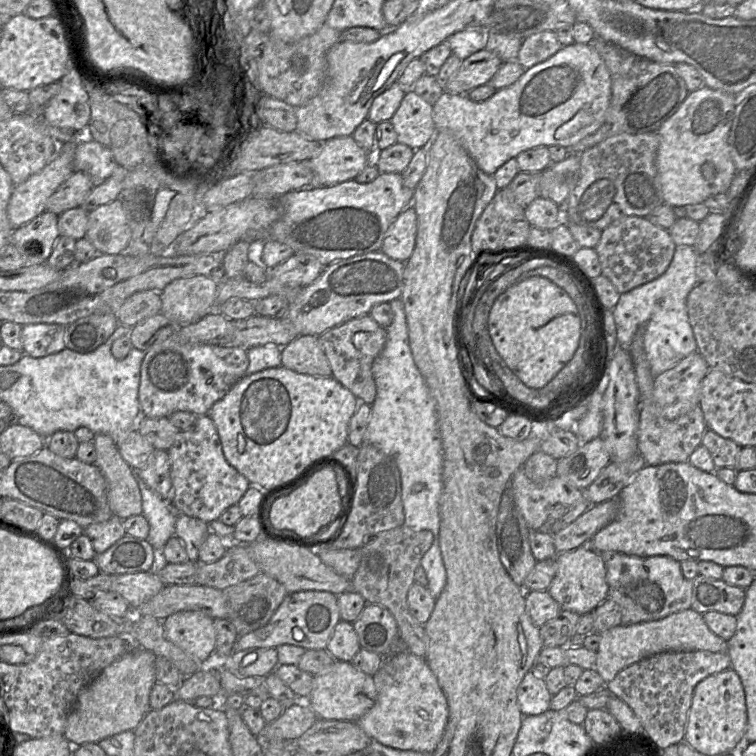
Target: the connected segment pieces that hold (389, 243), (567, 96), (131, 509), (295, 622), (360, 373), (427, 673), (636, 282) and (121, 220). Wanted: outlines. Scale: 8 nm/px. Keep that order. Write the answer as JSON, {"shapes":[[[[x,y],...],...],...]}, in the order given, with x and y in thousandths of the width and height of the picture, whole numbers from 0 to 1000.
{"shapes":[[[[545,271],[536,275],[513,300],[503,332],[536,348],[546,335],[552,310],[552,284]]],[[[758,56],[738,69],[694,91],[679,111],[659,118],[639,135],[626,134],[616,124],[587,120],[573,139],[573,157],[578,173],[593,173],[618,200],[630,218],[643,230],[656,225],[687,202],[713,193],[757,196],[796,165],[808,132],[807,95],[782,57]]],[[[126,574],[126,615],[142,640],[142,661],[151,683],[164,688],[188,679],[188,656],[179,622],[163,607],[142,574]]],[[[421,780],[381,784],[354,824],[336,835],[316,840],[311,861],[327,857],[365,857],[384,852],[407,858],[431,858],[443,827],[450,821],[446,787]]],[[[484,415],[435,435],[422,444],[422,450],[435,478],[439,497],[462,515],[476,533],[493,534],[497,525],[497,509],[492,483],[509,458],[511,434]]],[[[530,861],[507,869],[507,877],[492,894],[499,922],[495,933],[471,955],[492,979],[529,992],[571,996],[583,979],[594,947],[590,921],[562,870],[541,861]]],[[[831,286],[796,304],[787,331],[792,339],[796,364],[824,389],[876,364],[890,341],[893,328],[884,304],[865,298],[854,287]]],[[[159,262],[116,282],[112,313],[135,336],[159,336],[173,316],[173,303]]]]}

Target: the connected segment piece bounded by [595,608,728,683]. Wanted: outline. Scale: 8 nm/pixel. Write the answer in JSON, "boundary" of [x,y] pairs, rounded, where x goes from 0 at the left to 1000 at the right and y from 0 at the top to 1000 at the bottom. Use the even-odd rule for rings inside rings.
{"boundary":[[[915,804],[886,812],[873,820],[836,827],[817,827],[792,839],[787,886],[800,903],[813,897],[823,885],[856,869],[881,862],[939,861],[962,862],[962,848],[943,837],[929,812]]]}

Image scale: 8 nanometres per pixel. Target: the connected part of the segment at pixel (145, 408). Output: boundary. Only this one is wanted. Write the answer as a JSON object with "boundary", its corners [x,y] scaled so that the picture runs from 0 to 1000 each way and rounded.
{"boundary":[[[233,439],[192,464],[183,519],[187,549],[197,553],[224,552],[233,544],[275,549],[280,536],[327,496],[328,483],[327,462],[278,454],[245,454],[238,451]]]}

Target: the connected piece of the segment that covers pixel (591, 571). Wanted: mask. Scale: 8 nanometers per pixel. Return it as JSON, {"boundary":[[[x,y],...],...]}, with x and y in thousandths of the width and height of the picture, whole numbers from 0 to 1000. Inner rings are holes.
{"boundary":[[[778,722],[737,733],[737,757],[724,779],[745,808],[757,808],[767,815],[786,808],[804,791],[802,750],[794,731]]]}

